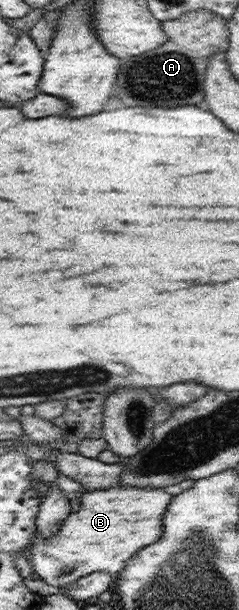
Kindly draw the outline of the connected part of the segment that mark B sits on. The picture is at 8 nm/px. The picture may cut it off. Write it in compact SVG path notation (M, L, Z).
M120 485L106 490L85 492L80 500L81 509L77 513L71 513L61 524L59 531L52 533L50 538L44 538L39 531L34 533L31 548L28 550L31 565L40 579L59 588L72 585L80 577L94 571L106 571L116 576L124 570L126 563L129 563L137 551L151 545L161 537L162 516L165 515L173 498L174 496L165 491L164 487L148 489Z

